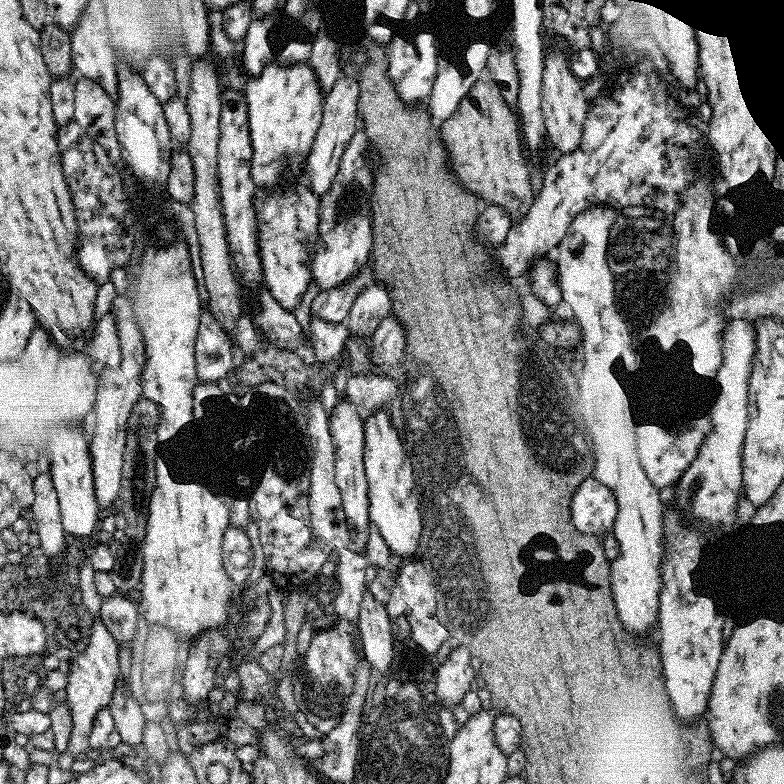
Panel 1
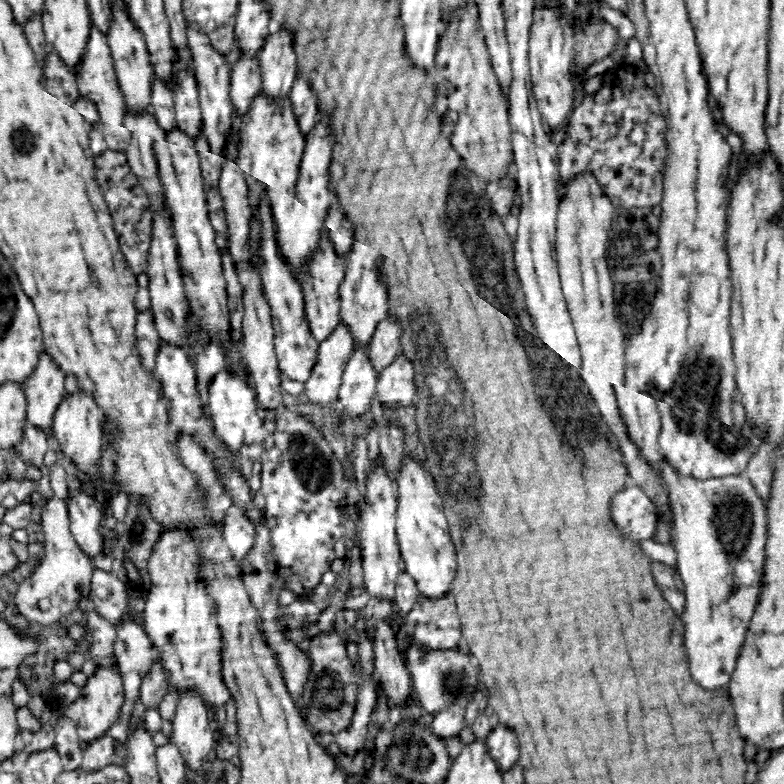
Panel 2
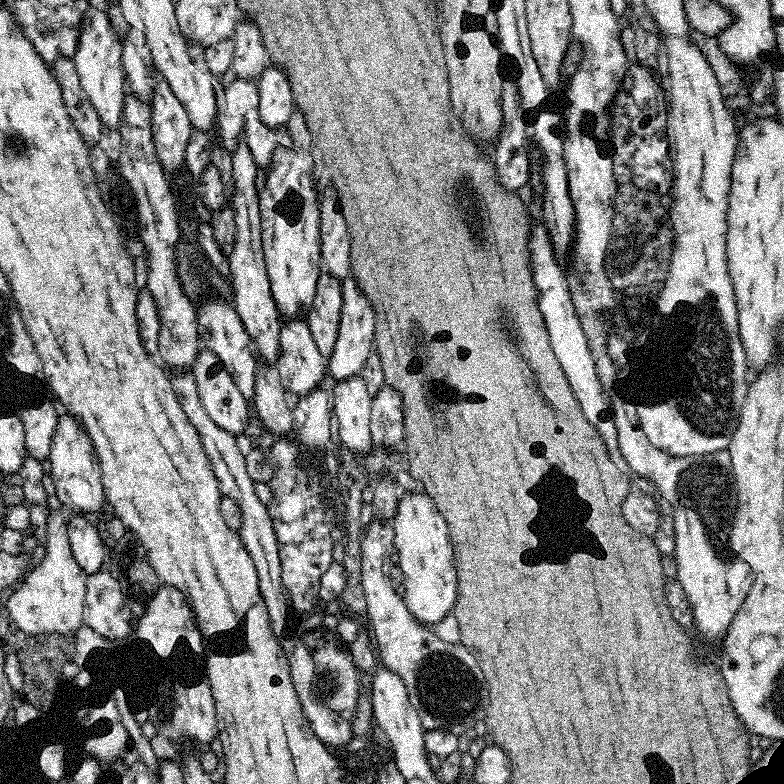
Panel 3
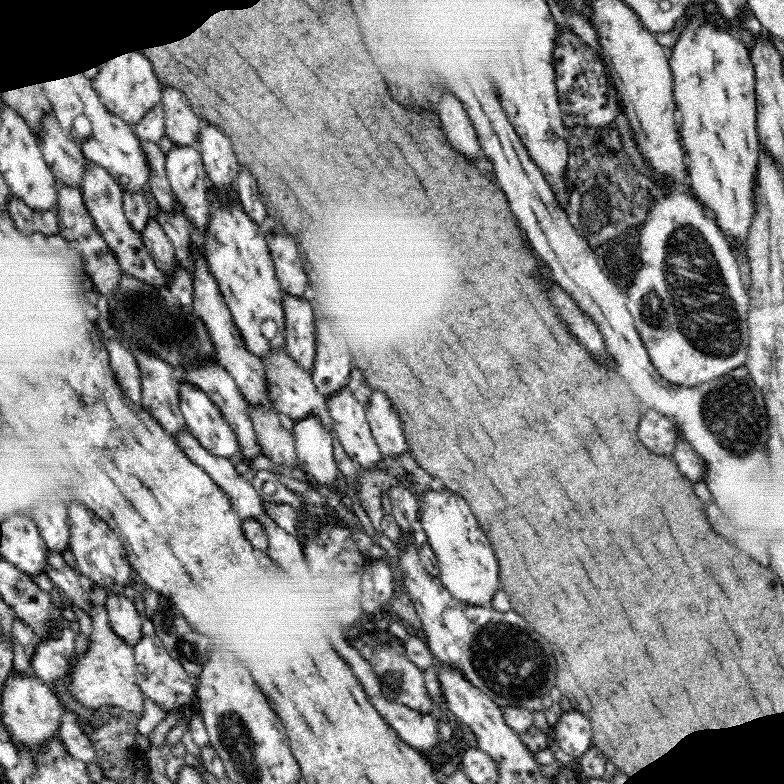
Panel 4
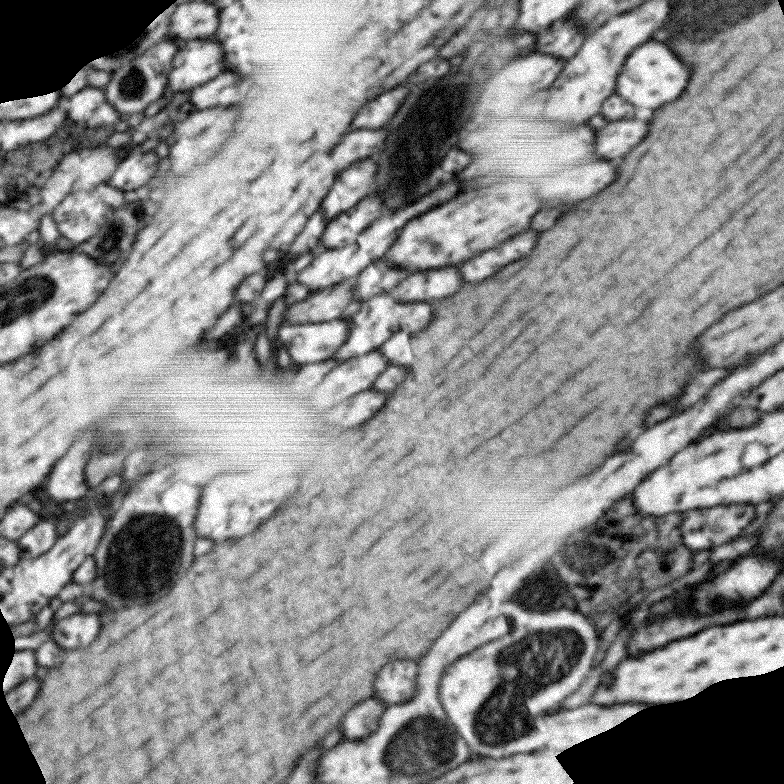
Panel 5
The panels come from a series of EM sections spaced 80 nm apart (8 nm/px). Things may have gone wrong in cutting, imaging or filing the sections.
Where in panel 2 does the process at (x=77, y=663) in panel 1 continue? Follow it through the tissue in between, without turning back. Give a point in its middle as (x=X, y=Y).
(x=102, y=697)

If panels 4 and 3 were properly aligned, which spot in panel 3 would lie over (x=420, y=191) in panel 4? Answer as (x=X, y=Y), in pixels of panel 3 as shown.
(x=459, y=196)

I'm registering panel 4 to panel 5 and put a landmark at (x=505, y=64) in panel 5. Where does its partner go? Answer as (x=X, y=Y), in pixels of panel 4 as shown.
(x=95, y=235)

